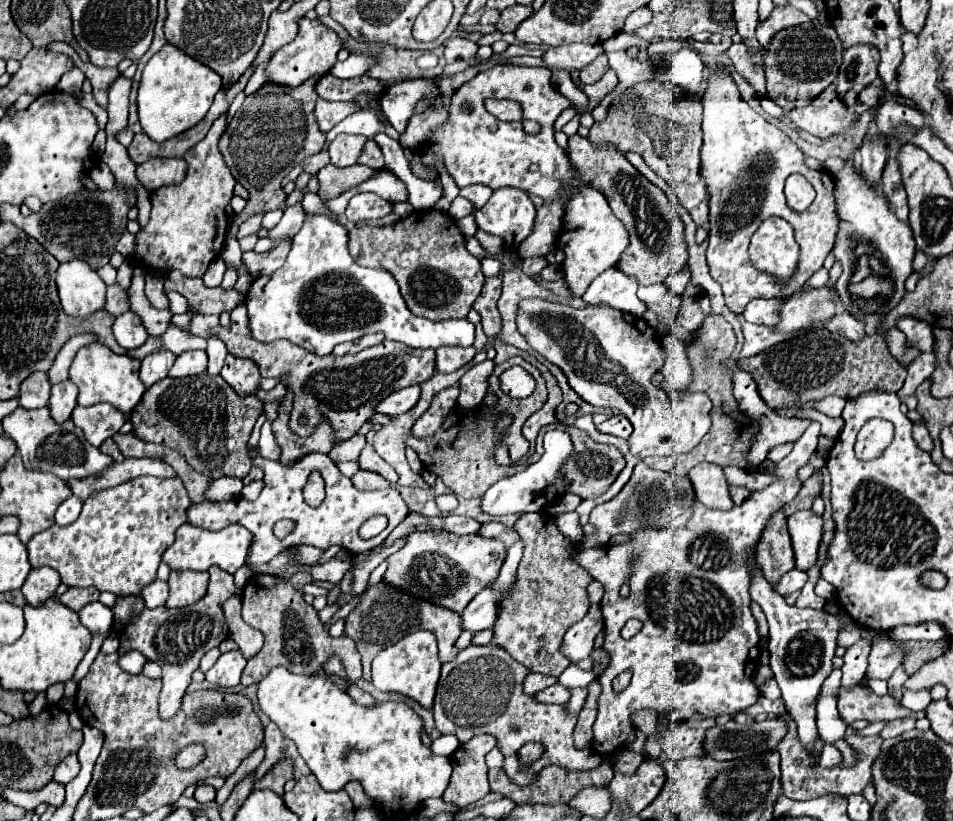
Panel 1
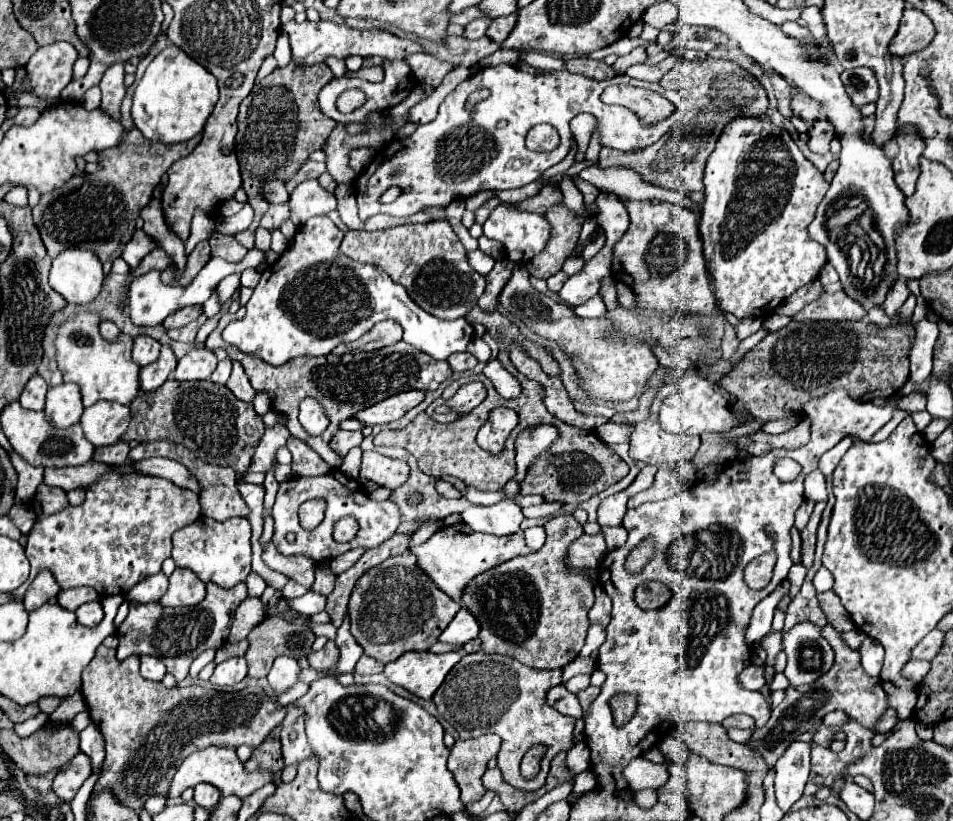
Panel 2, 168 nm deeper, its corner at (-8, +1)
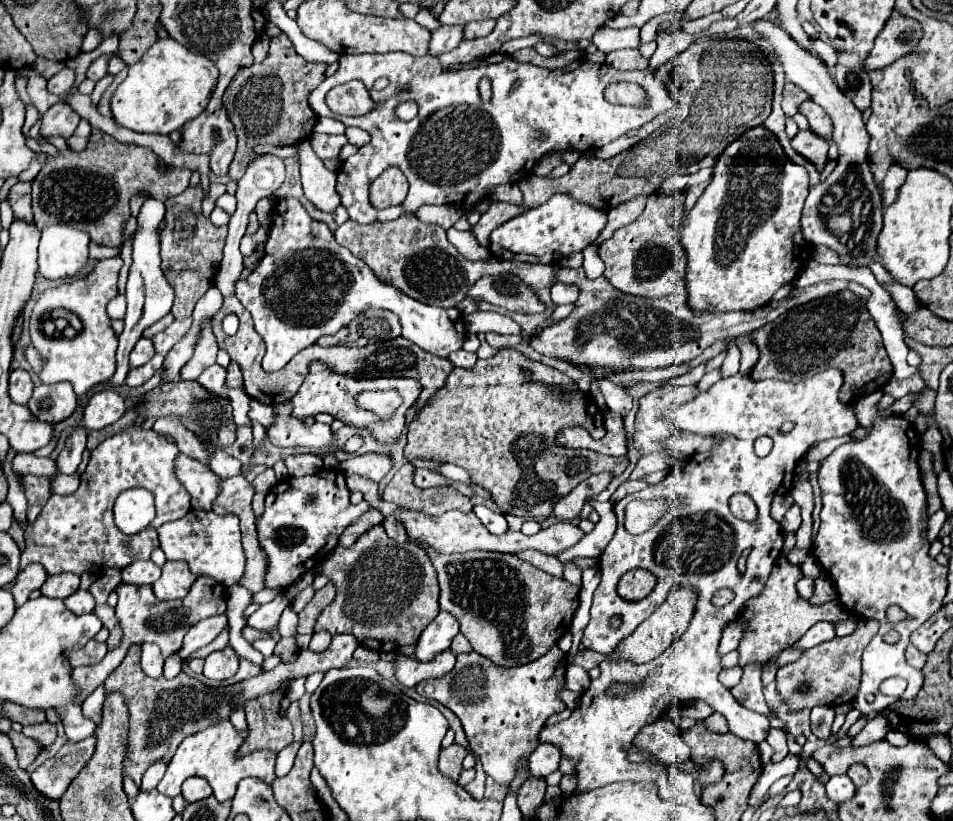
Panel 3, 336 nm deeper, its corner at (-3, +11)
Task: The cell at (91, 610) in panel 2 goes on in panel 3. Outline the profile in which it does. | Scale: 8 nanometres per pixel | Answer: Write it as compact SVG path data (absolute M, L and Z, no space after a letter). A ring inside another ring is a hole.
M77 590L65 600L65 606L75 614L89 614L95 610L95 600L87 590Z

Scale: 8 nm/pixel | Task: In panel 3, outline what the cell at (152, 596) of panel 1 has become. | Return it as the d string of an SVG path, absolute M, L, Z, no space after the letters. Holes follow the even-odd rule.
M151 560L133 562L127 568L123 568L121 576L123 576L123 582L127 582L127 584L135 584L135 586L147 584L147 586L151 586L155 580L159 580L161 568L155 562L151 562Z

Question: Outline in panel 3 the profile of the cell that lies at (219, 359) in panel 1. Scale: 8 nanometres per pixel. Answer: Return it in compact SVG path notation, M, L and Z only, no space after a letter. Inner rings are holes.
M213 364L209 366L199 378L197 378L207 390L215 392L215 394L225 394L225 388L223 388L223 382L225 382L225 368L219 366L219 364Z

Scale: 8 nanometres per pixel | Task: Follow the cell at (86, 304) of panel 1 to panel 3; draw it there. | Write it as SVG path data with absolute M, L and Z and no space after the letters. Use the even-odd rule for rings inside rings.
M49 226L41 232L39 274L47 280L73 278L89 260L89 236L69 226Z

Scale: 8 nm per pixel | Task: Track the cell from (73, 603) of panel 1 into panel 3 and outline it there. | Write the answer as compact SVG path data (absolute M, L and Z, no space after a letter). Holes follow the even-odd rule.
M59 574L59 576L49 576L45 584L41 586L41 594L49 598L69 598L75 590L79 590L81 578L77 574Z

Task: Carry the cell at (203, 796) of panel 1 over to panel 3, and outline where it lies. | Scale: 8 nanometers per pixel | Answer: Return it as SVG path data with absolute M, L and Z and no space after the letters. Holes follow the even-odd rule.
M193 776L193 778L187 778L187 780L183 782L181 792L183 792L185 800L191 804L191 802L199 802L199 800L211 796L211 786L209 786L209 782L207 782L205 778Z

